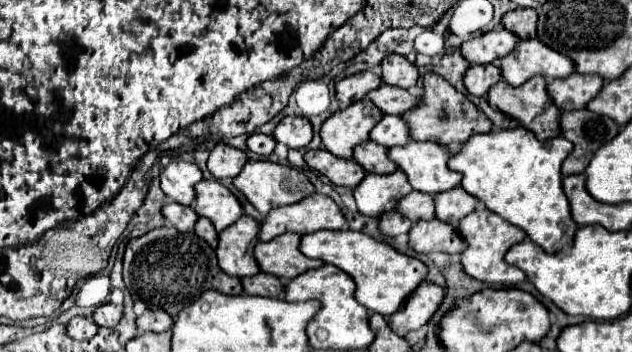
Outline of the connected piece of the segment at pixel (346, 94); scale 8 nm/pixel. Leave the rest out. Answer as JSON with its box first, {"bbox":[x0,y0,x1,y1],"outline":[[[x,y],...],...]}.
{"bbox":[335,72,383,104],"outline":[[[359,72],[353,76],[347,76],[343,80],[335,82],[335,96],[339,100],[339,104],[349,104],[349,102],[357,102],[361,100],[367,92],[375,90],[377,86],[381,86],[383,80],[373,74],[373,72]]]}

